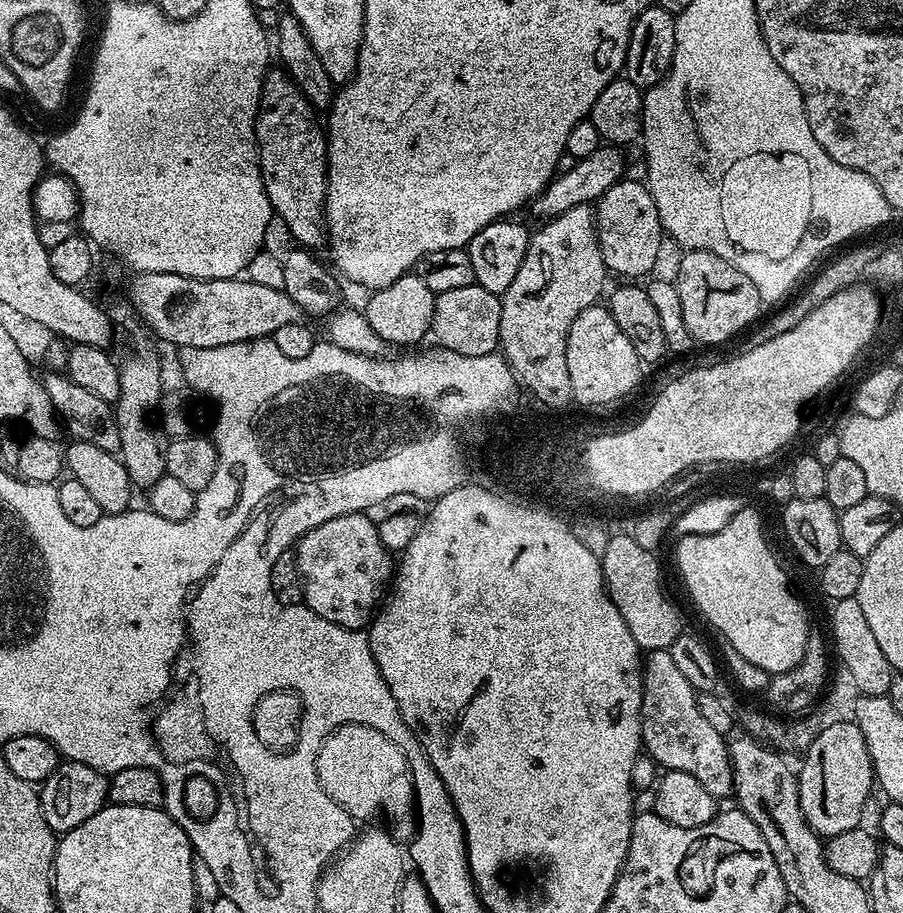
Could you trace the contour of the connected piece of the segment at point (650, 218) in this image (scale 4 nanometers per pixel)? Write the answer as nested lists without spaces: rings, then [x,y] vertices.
[[[621,178],[617,184],[610,186],[606,194],[602,194],[594,204],[594,215],[596,218],[596,237],[602,250],[605,269],[609,273],[617,272],[620,278],[640,278],[647,277],[652,267],[656,264],[656,259],[660,256],[660,243],[666,240],[666,233],[658,218],[658,206],[654,206],[654,198],[650,198],[647,183],[636,180]]]

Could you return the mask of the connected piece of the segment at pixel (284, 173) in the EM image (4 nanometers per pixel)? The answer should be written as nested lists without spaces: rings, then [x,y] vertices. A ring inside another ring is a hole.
[[[272,70],[264,77],[260,91],[260,111],[256,113],[256,151],[260,162],[260,177],[270,198],[273,213],[288,227],[288,232],[304,250],[323,249],[326,244],[324,199],[328,193],[328,141],[325,129],[316,121],[317,109],[305,98],[302,90],[283,70]]]

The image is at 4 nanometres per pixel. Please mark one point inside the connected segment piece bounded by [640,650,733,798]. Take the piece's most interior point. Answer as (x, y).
(672, 730)

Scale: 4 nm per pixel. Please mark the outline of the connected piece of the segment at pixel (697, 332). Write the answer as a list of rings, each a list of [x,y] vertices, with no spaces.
[[[685,251],[683,255],[676,268],[674,283],[678,298],[682,301],[682,318],[686,318],[686,330],[690,330],[693,341],[724,344],[743,328],[751,329],[757,323],[756,315],[762,309],[758,290],[754,290],[754,282],[750,282],[742,270],[713,252]]]

